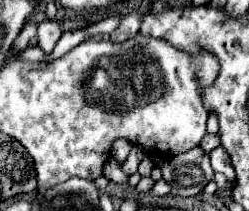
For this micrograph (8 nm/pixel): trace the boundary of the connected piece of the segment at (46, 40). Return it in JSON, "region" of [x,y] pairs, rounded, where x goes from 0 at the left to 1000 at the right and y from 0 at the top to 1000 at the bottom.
{"region":[[[205,95],[197,104],[165,104],[149,171],[157,171],[157,209],[149,218],[165,237],[181,237],[181,256],[205,256],[221,209],[229,209],[229,190],[245,180],[245,123],[237,123],[237,104],[205,104]]]}

